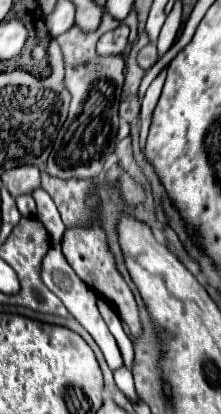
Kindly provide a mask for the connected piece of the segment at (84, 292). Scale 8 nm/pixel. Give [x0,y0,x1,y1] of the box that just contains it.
[40,241,123,371]

